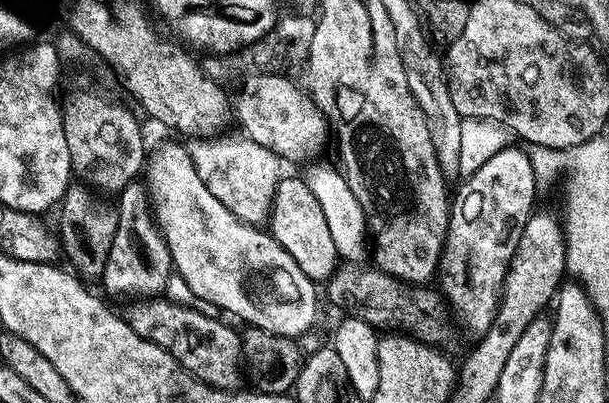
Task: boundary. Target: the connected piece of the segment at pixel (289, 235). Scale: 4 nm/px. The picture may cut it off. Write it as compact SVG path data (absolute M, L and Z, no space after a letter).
M284 175L275 188L269 205L269 231L272 238L290 254L293 262L297 262L297 266L310 280L326 281L335 271L337 255L325 215L306 182L298 175Z

